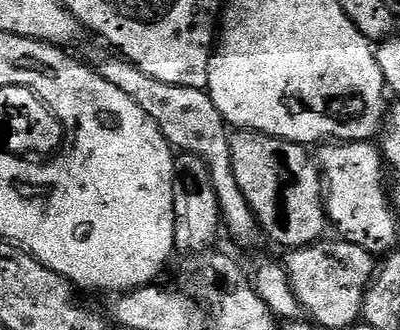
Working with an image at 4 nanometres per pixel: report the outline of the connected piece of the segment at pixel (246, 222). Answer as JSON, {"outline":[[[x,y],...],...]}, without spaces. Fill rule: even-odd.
{"outline":[[[93,50],[89,54],[88,61],[97,74],[103,76],[107,84],[115,84],[119,92],[127,92],[127,96],[131,96],[131,100],[135,100],[135,104],[139,104],[139,108],[143,108],[143,112],[147,112],[147,116],[155,120],[155,124],[159,124],[170,146],[178,151],[199,156],[211,168],[215,196],[219,196],[221,216],[228,231],[230,228],[237,238],[249,238],[253,233],[258,233],[257,217],[253,214],[247,197],[240,191],[232,170],[231,127],[219,112],[219,108],[215,108],[215,100],[211,100],[208,89],[163,84],[163,80],[147,76],[147,72],[140,70],[134,62],[126,62],[120,54],[105,50]]]}

